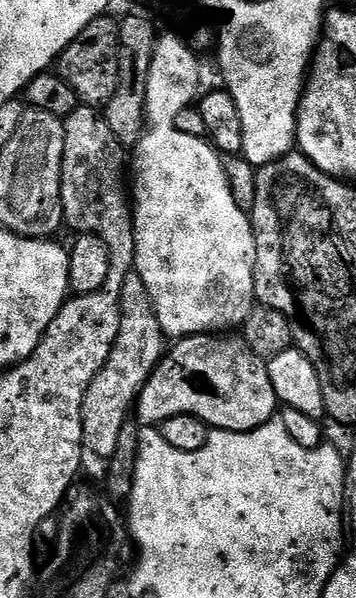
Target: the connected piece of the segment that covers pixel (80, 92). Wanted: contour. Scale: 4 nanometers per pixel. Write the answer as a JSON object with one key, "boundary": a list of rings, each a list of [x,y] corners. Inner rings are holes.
{"boundary":[[[101,16],[90,20],[86,28],[60,53],[58,73],[76,93],[83,105],[103,107],[114,96],[120,79],[120,22]]]}

